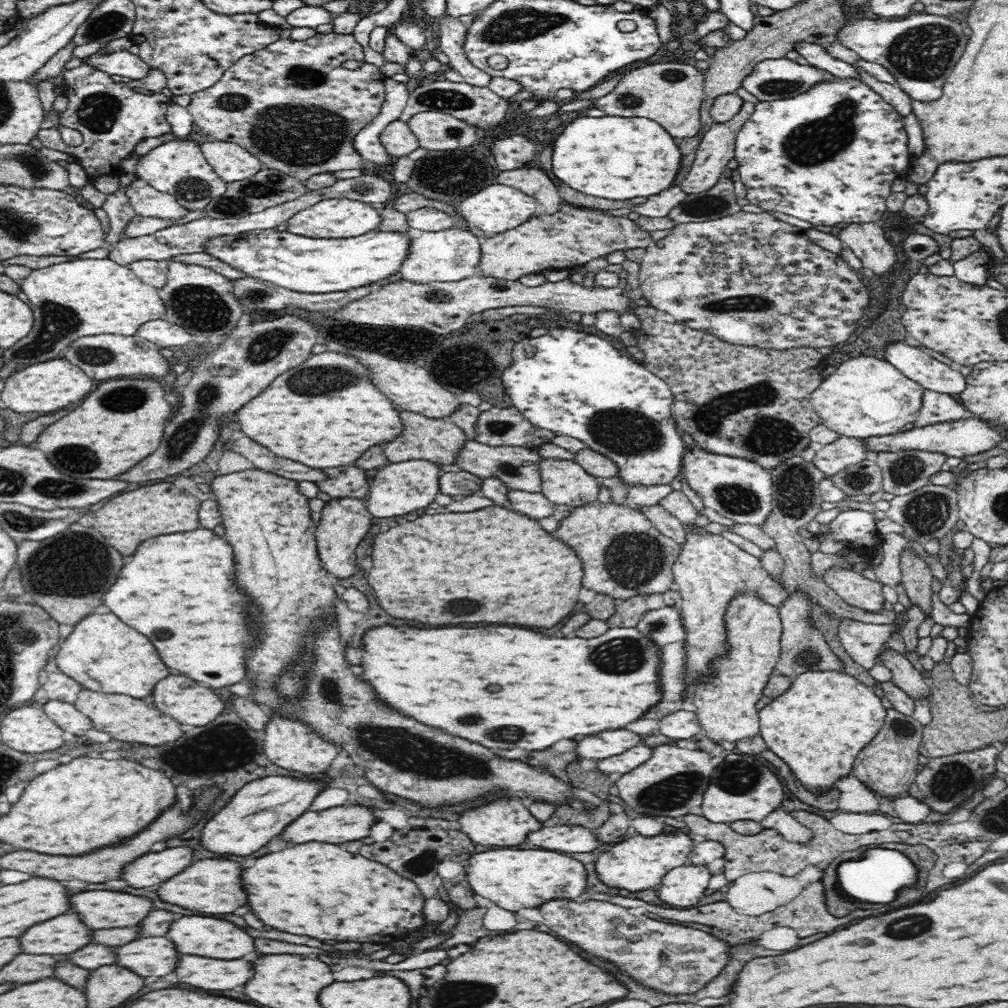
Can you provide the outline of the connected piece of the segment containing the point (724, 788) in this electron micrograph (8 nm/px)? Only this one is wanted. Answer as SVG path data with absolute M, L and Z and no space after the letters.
M740 752L730 753L723 761L713 769L710 784L706 788L702 799L702 816L710 822L730 823L737 820L754 820L761 822L776 810L782 802L784 796L784 782L781 782L775 773L768 766L764 765L764 761L760 761L758 757L750 754L742 754Z

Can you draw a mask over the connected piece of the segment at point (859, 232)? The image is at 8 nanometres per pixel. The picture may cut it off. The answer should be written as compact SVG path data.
M855 223L840 230L837 236L862 261L863 268L878 276L888 274L896 262L896 250L876 223Z

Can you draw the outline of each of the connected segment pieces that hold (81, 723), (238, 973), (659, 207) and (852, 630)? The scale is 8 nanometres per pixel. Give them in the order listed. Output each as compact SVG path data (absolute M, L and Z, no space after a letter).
M49 700L43 703L44 712L64 731L75 736L84 736L90 728L92 721L74 704L62 700Z
M180 956L176 978L200 990L232 990L252 976L252 964L246 960L214 960L200 956Z
M673 184L664 192L647 196L646 202L632 206L631 210L640 216L650 218L668 217L675 206L678 206L684 198L686 198L686 193L681 189L680 185Z
M846 619L839 623L836 633L846 652L858 662L862 668L870 670L876 666L876 656L881 652L881 646L887 642L890 632L900 628L893 624L866 624L856 620Z

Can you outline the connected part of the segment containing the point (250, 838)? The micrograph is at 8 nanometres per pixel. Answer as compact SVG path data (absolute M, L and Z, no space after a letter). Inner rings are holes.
M268 776L256 782L248 782L242 786L232 800L218 810L202 830L202 846L216 856L232 854L232 856L248 856L260 850L266 842L270 842L276 834L280 834L286 824L294 822L306 808L312 804L318 792L328 788L324 781L301 780L290 776Z

